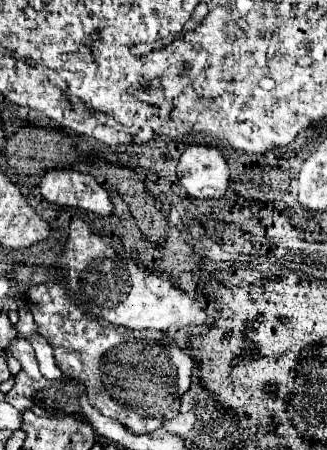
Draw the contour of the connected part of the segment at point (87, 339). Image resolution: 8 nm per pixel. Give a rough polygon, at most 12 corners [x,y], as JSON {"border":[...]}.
{"border":[[59,282],[27,306],[63,374],[133,434],[179,414],[193,336],[107,326]]}

